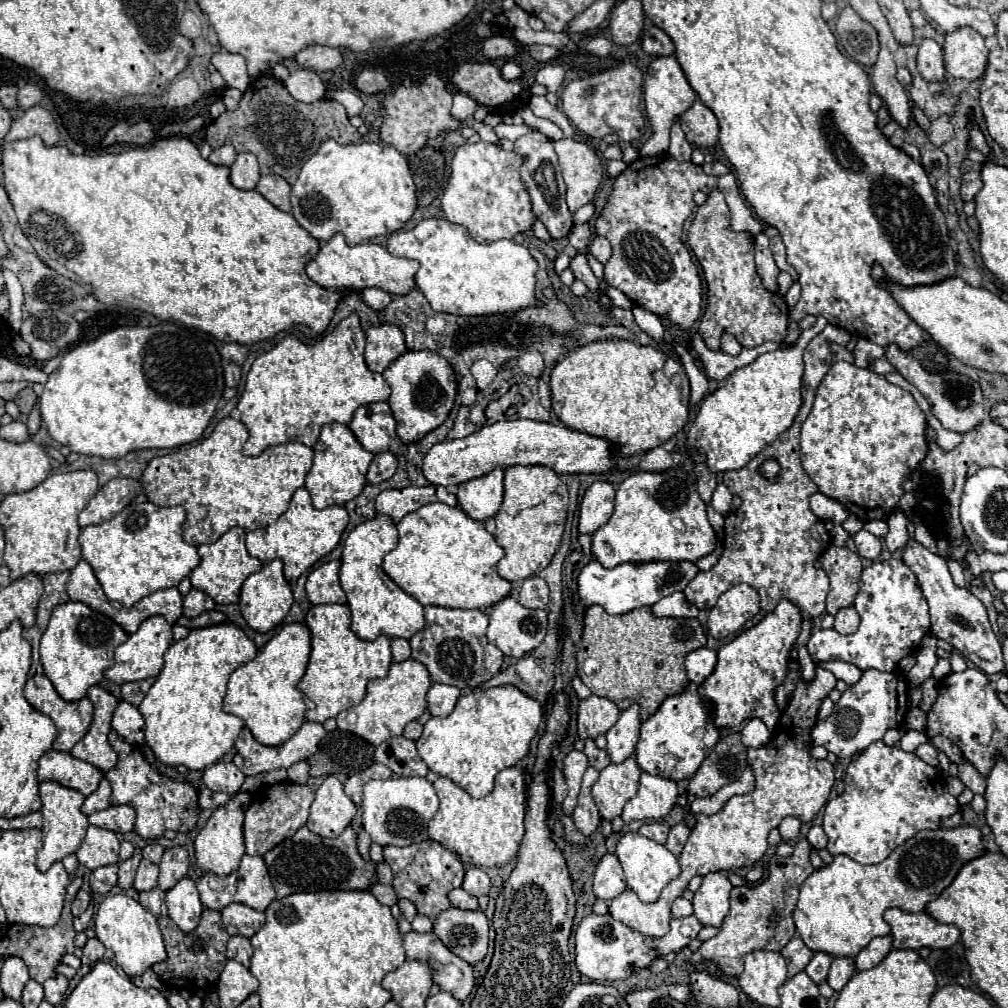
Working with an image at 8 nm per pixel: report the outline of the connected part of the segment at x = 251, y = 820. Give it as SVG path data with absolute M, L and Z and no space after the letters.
M289 781L275 783L271 787L255 793L251 797L251 805L245 811L245 821L243 821L247 855L263 857L283 839L293 837L297 833L297 829L301 829L307 823L309 807L311 807L313 799L315 799L315 793L309 785L297 785L297 783L289 783Z

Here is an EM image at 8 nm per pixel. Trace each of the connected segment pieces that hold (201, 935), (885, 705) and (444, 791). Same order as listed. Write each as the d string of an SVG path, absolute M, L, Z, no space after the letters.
M205 909L201 915L199 927L191 935L183 935L183 931L179 931L179 927L175 927L175 923L169 917L159 919L159 929L165 939L167 959L153 965L153 971L157 973L157 977L171 989L187 989L191 993L205 991L205 989L213 987L227 963L225 947L227 947L229 935L223 927L221 913Z
M867 669L863 671L861 679L851 685L841 699L835 703L833 713L817 721L811 739L813 745L821 745L827 751L835 753L837 757L853 757L855 753L867 749L871 743L883 739L887 729L899 727L909 711L909 695L907 695L907 681L901 673L885 673Z
M509 767L499 771L495 777L495 789L483 799L469 797L447 777L439 777L433 787L441 801L437 815L429 823L429 837L433 841L457 853L465 865L475 867L503 867L517 857L525 833L525 779L521 769Z

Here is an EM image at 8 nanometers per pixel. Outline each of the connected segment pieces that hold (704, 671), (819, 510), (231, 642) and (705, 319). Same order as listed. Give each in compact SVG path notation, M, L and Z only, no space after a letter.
M703 647L703 649L689 653L685 659L689 681L695 685L701 685L713 673L715 663L717 663L717 651L713 651L713 649Z
M813 493L811 495L811 511L821 519L833 517L835 515L835 501L823 493Z
M231 621L213 627L193 629L185 639L171 643L165 653L165 667L159 673L157 681L137 707L145 719L145 743L151 747L155 757L165 765L185 765L187 769L201 771L213 763L217 763L225 753L231 751L239 731L243 729L243 721L235 715L223 711L223 697L227 691L229 675L241 667L243 663L255 659L257 647L255 643Z
M719 189L709 193L709 199L699 207L689 227L689 247L703 267L709 287L707 309L699 321L699 335L705 345L719 351L721 333L733 333L743 347L757 347L765 341L783 343L789 323L789 307L779 293L763 287L753 261L753 235L749 231L733 231L725 195Z

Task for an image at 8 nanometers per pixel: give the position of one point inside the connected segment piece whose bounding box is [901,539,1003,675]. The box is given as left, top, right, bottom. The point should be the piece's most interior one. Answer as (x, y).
(957, 616)

